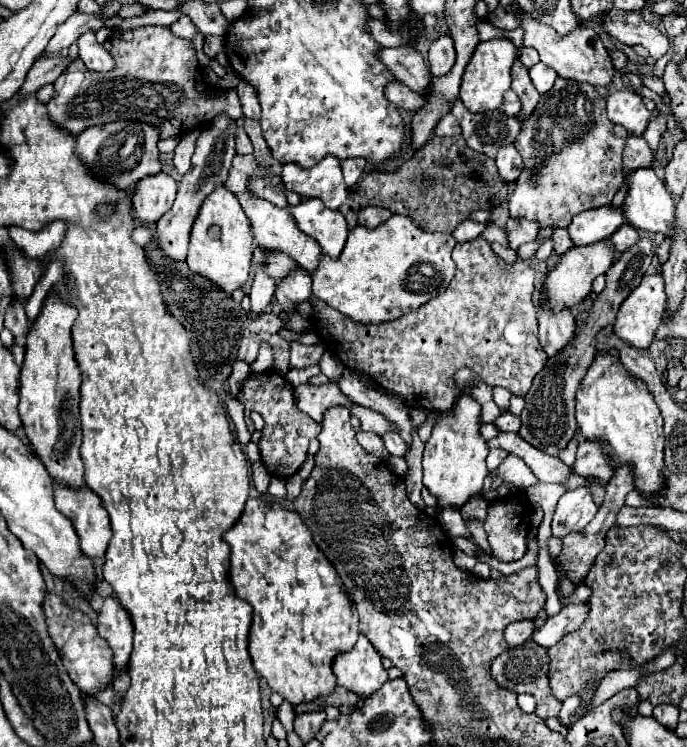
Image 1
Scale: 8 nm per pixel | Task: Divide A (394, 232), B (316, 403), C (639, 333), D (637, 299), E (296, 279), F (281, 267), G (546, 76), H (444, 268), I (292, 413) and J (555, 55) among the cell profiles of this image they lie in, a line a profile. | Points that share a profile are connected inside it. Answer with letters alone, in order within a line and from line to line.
A H
B
C D
E
F
G
I
J

